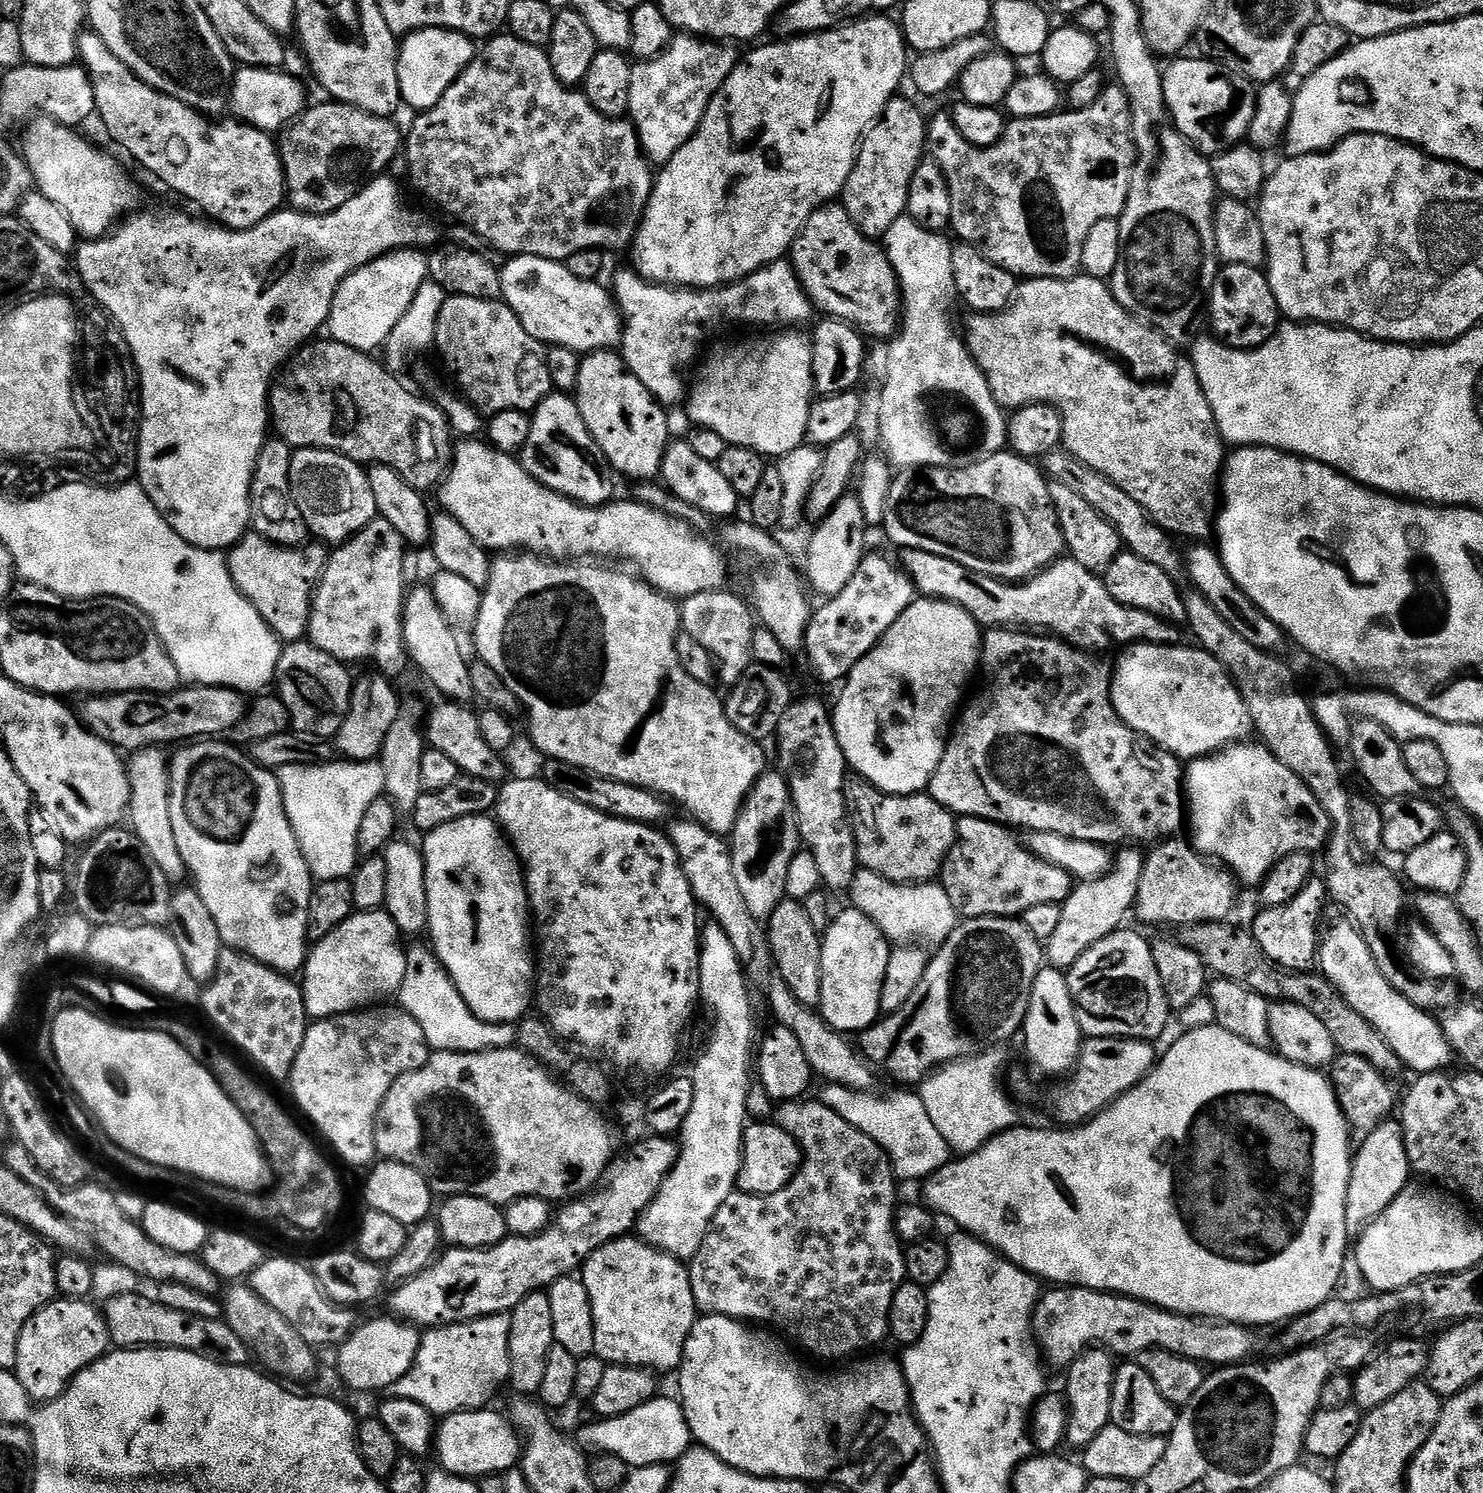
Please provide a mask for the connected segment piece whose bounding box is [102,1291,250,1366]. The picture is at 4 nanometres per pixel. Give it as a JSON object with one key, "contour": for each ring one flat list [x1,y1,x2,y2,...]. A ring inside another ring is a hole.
{"contour":[[139,1291,121,1294,119,1298,110,1298,103,1305,104,1321,108,1327,109,1341,117,1349,134,1348,177,1348,216,1360,220,1364,247,1365,250,1360,248,1345,230,1330,223,1319,198,1318,198,1314,186,1314,183,1310,170,1310,162,1306,151,1295,140,1296],[249,1356,249,1360,248,1360]]}

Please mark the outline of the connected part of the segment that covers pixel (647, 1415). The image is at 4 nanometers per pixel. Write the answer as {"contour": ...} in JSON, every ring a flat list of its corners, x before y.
{"contour":[[660,1399,648,1400,638,1406,638,1410,630,1410,630,1414,622,1414,609,1420,600,1418,595,1421,597,1424,586,1425,580,1433,575,1433,577,1445,592,1454,614,1454,622,1458,629,1469,679,1460,693,1443,692,1431,688,1428,679,1399]]}

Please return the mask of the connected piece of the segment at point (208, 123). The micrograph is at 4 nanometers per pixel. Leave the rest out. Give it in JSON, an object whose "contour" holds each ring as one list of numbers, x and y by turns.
{"contour":[[81,31,76,50,79,63,88,72,89,80,93,84,95,115,104,123,109,138,114,143,121,144,150,175,157,176,170,191,185,196,192,204,197,204,209,221,234,232,250,230,281,211,286,200,284,167,280,161,277,141,269,133,236,118,209,118,186,106,186,102,178,102,178,98,170,98,154,90,138,79,128,69,126,62,119,60,110,50,110,46,106,46,106,42,98,38,96,32]]}

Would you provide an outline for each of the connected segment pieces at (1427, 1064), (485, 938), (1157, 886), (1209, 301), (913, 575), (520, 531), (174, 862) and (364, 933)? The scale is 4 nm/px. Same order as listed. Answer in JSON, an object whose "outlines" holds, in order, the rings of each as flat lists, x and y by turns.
{"outlines":[[[1347,918,1332,920,1323,925,1318,937,1318,968,1323,976,1336,988,1336,993,1350,1007,1358,1010,1382,1038,1398,1054,1401,1065,1405,1069,1413,1068,1413,1073,1443,1072,1453,1067,1454,1053,1450,1042,1444,1037,1441,1023,1433,1013,1414,1006,1410,998,1406,998,1378,970,1370,948,1364,944,1362,934,1356,925]],[[491,815,458,818,458,822,446,822,446,826,438,826,438,830,427,833,423,837,422,851,426,862,426,902,428,903,427,935,432,935,430,947,442,962,442,966,450,974,458,994,466,1002,473,1014,487,1024,511,1024,524,1019,530,1012,530,1001,534,996,534,952,530,947,530,909,528,906,528,888,524,884,524,867,520,865,520,857,515,848,506,839,499,823]],[[1169,838,1161,840,1151,849,1149,856,1143,857,1144,869,1138,882,1134,903,1134,916,1144,924,1214,924,1229,919,1232,907,1236,904,1237,881,1231,872,1225,870,1219,863,1205,858,1196,851,1187,839]],[[1224,264,1216,273,1212,291,1206,297,1206,312,1212,315,1215,339,1229,348,1257,348,1276,333,1282,323,1280,307,1270,290,1268,277,1257,266]],[[905,548,899,555,899,567,921,597,949,600,964,608,985,629,1039,630,1073,644,1076,648,1095,650,1097,653,1115,644,1131,646,1141,642,1177,643,1176,632,1168,625,1167,619,1154,616,1146,610,1128,608,1118,602,1106,590,1103,579,1097,573,1086,570,1086,566,1071,558,1057,558,1031,576,1019,582,1009,582,975,572,958,562,950,562,950,558,926,554,926,550]],[[493,447,487,451,488,464,468,464,464,468,464,476,451,477,452,501,446,506,446,512,457,519,483,548,516,550,512,548,521,544,524,547,521,549,532,554,543,554,556,562,568,562,573,558,608,558,604,556,636,560,640,567,639,575,652,588,669,598,687,598,699,592,714,592,725,587,724,579,728,576,725,553,719,547,716,549,710,541,703,540,701,533,691,524,670,517,657,508,637,504,632,498,617,499,599,506,576,504,570,498,542,486,524,469,515,455]],[[163,747,139,748,127,757,126,767,130,778,130,802,126,813,130,831,142,842,142,846,158,862,162,874,166,874,169,882,185,879,188,867,182,858,182,850,178,850,178,842,174,839,174,825,170,818,170,774,168,765,170,756]],[[357,911,338,930,334,930,324,940,315,941,309,951,308,959,302,969,302,987,304,1005,313,1021,325,1020,331,1016,341,1016,347,1012,358,1012,379,1005,387,996,395,997,402,986,402,978,406,978,406,958,408,953,405,945,400,945,402,933,387,911]]]}

